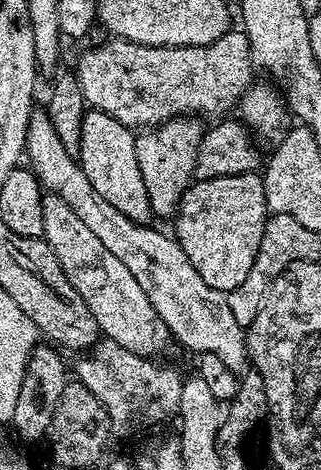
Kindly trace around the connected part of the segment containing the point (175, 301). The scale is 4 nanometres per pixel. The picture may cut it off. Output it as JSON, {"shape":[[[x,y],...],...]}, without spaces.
{"shape":[[[32,112],[31,122],[27,127],[26,160],[29,168],[39,180],[40,186],[47,193],[55,193],[77,214],[97,239],[111,254],[121,259],[133,279],[137,279],[141,291],[145,291],[145,299],[153,303],[153,311],[161,315],[165,327],[169,327],[172,338],[179,341],[195,355],[208,353],[219,356],[225,367],[236,371],[248,364],[247,339],[244,326],[233,319],[233,311],[229,311],[229,303],[225,294],[209,287],[201,275],[197,275],[197,267],[189,263],[189,255],[175,240],[174,236],[162,233],[159,229],[151,229],[150,224],[138,225],[133,219],[121,215],[117,207],[112,207],[106,199],[101,199],[97,191],[93,191],[93,183],[85,175],[76,156],[65,151],[65,145],[53,131],[53,123],[46,112]]]}

